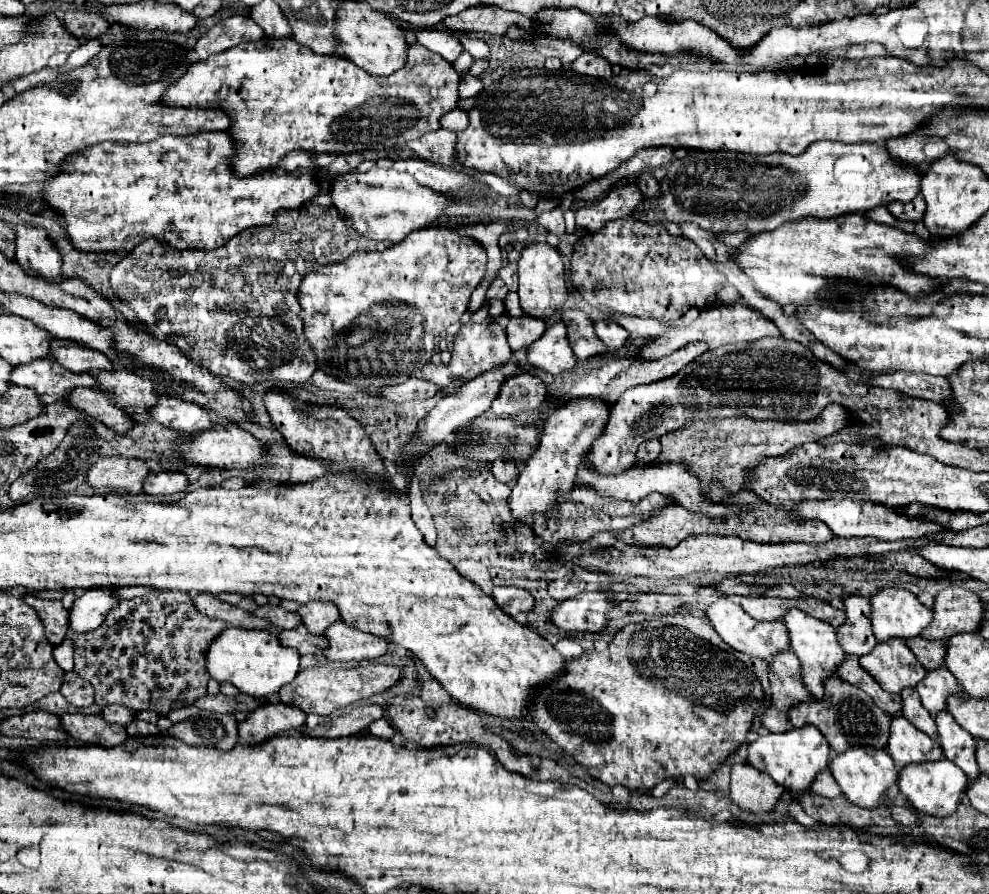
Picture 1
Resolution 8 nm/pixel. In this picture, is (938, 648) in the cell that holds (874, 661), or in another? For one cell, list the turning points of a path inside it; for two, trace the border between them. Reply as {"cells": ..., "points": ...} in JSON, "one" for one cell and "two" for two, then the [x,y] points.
{"cells":"two","points":[[905,640],[906,645],[910,648],[910,651],[914,652],[916,659],[920,661],[920,663],[927,669],[927,671]]}

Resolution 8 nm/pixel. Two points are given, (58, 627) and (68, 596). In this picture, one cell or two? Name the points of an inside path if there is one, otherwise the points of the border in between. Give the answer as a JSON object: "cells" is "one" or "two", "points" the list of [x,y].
{"cells":"two","points":[[35,592],[35,594],[41,598],[57,599],[58,601],[60,601],[60,603],[62,603],[62,605],[66,609]]}

